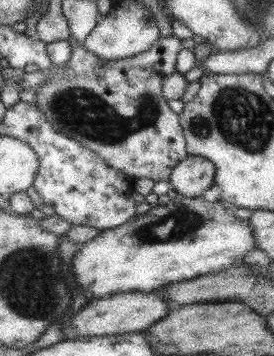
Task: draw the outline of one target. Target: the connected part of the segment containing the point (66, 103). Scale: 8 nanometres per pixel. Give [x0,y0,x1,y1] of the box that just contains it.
[34,36,188,182]

